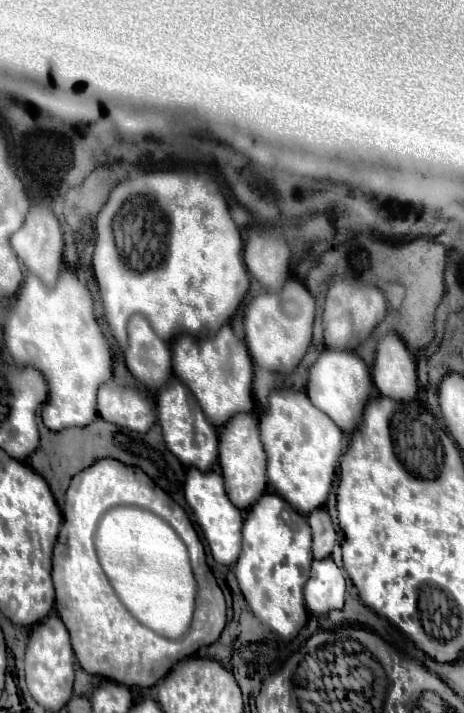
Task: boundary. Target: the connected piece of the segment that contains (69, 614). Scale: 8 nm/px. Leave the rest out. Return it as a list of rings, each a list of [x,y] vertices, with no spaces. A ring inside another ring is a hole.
[[[102,458],[70,480],[64,504],[64,524],[52,556],[52,580],[55,609],[70,632],[72,648],[80,666],[90,674],[100,674],[126,686],[156,684],[178,660],[188,658],[200,646],[216,642],[226,624],[224,594],[206,564],[204,546],[188,514],[142,468],[122,464],[116,458]],[[116,506],[140,506],[164,518],[178,532],[190,552],[192,570],[198,582],[196,610],[188,634],[178,640],[168,640],[164,636],[158,636],[150,628],[144,628],[124,608],[124,604],[120,604],[120,598],[116,596],[112,584],[108,582],[98,562],[94,548],[94,532],[104,512]]]

